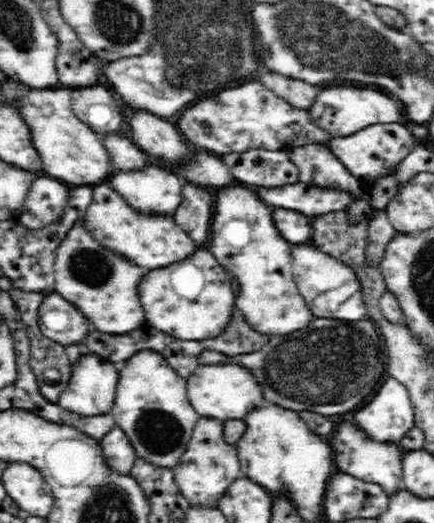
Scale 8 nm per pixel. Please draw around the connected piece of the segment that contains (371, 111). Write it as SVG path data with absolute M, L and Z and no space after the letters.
M322 88L315 98L315 104L307 109L321 128L328 129L332 138L351 136L370 124L407 122L405 107L397 98L375 90L359 88Z

